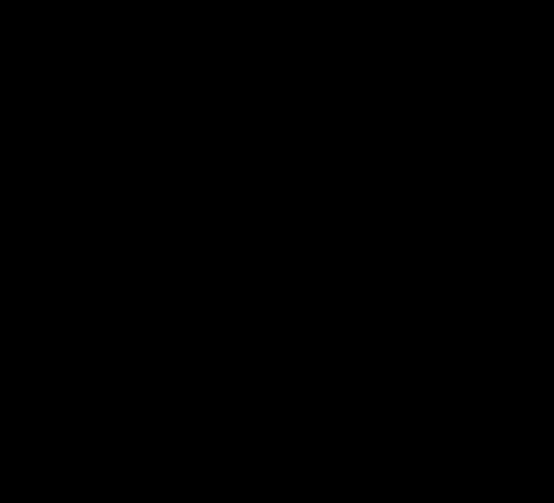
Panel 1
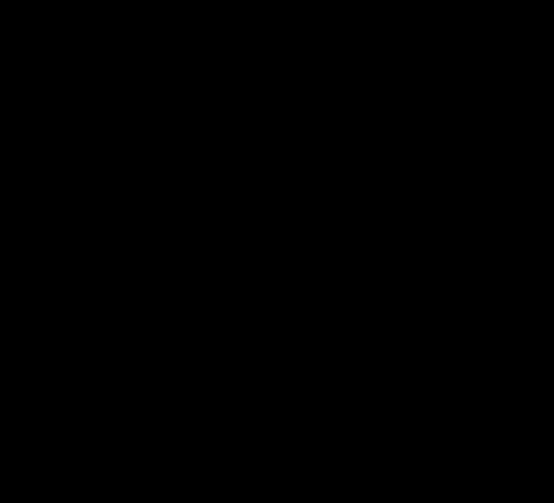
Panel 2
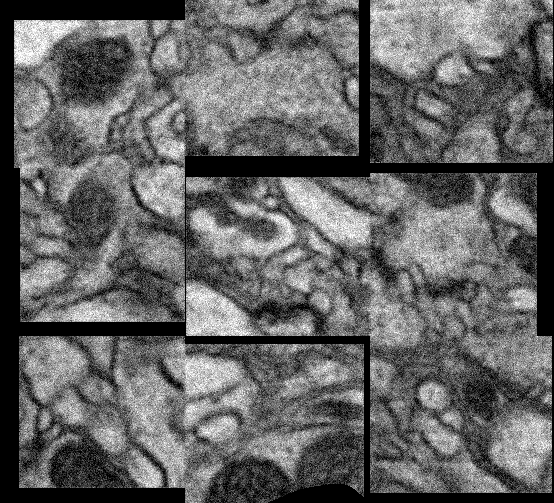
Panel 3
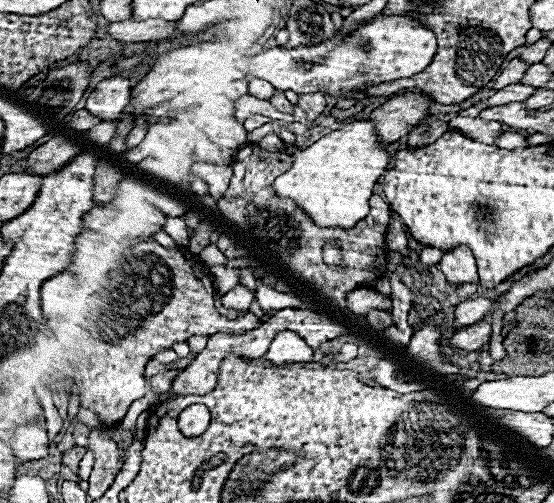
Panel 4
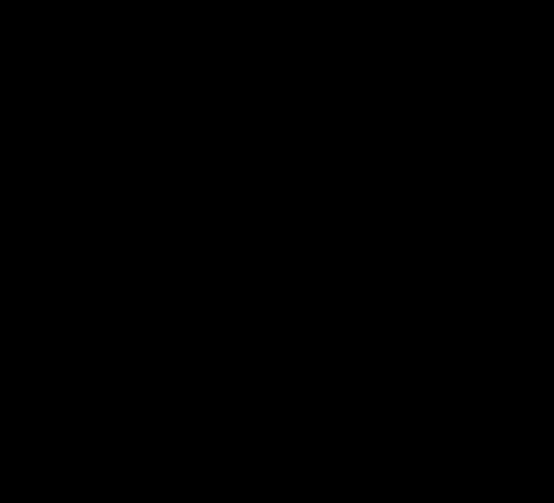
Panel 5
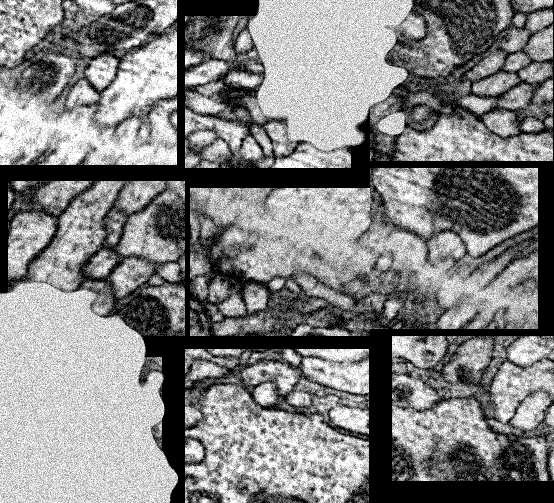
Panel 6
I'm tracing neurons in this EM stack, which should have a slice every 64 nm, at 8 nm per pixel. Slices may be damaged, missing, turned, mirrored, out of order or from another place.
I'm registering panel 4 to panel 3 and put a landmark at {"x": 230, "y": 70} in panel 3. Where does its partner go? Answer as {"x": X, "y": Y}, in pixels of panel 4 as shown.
{"x": 345, "y": 384}

